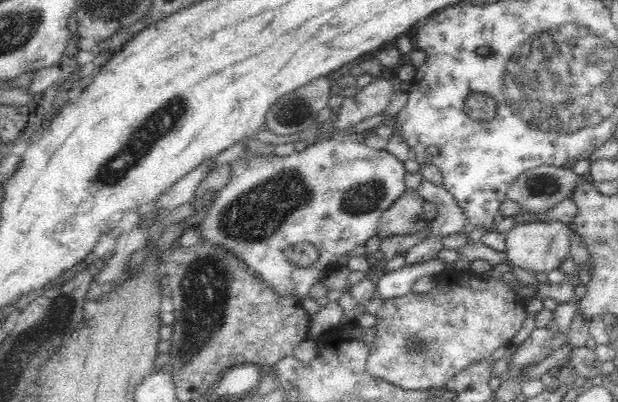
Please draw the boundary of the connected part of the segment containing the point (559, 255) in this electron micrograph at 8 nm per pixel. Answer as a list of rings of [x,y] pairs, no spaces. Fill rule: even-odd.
[[[558,220],[515,223],[505,232],[506,260],[528,271],[548,273],[555,270],[565,258],[571,256],[569,253],[569,232],[568,225]]]

